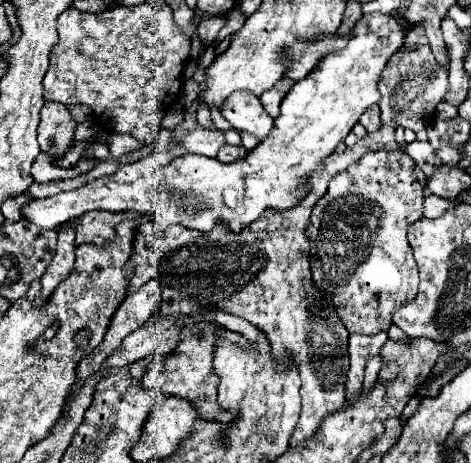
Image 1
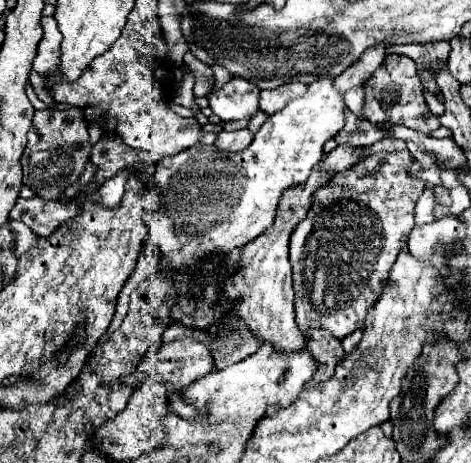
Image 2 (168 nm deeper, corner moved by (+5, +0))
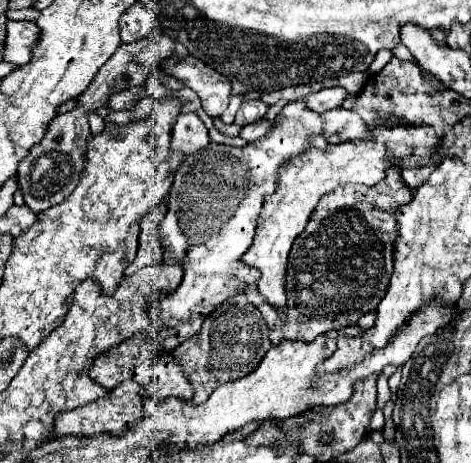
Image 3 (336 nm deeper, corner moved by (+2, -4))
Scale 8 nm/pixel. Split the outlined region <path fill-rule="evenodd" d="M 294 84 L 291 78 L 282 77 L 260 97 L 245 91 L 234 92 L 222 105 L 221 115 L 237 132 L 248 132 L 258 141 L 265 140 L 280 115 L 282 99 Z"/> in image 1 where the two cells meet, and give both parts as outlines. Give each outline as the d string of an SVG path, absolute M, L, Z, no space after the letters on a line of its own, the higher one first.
M282 77L274 84L273 88L266 89L263 94L259 97L260 103L267 112L267 116L270 116L273 120L276 120L280 115L281 102L286 96L290 88L294 86L295 81L291 78Z
M238 91L231 94L222 105L221 115L237 132L248 132L258 141L265 140L274 128L274 120L267 116L259 97L250 92Z

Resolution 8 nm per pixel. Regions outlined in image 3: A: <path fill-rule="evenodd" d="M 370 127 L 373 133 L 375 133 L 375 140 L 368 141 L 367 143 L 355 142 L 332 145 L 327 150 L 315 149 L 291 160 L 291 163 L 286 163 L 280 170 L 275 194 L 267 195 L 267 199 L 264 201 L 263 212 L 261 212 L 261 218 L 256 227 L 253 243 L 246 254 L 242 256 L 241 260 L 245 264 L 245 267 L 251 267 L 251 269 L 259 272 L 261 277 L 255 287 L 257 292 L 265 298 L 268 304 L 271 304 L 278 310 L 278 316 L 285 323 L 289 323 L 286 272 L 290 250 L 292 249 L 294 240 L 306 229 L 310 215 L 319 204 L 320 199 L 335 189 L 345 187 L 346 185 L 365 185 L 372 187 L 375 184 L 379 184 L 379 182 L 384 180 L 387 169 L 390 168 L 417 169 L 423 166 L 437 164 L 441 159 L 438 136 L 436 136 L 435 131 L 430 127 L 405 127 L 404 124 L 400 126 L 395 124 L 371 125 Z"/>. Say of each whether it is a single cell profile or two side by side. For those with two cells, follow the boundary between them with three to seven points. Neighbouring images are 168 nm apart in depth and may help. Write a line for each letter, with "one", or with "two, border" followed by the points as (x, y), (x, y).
A: one

